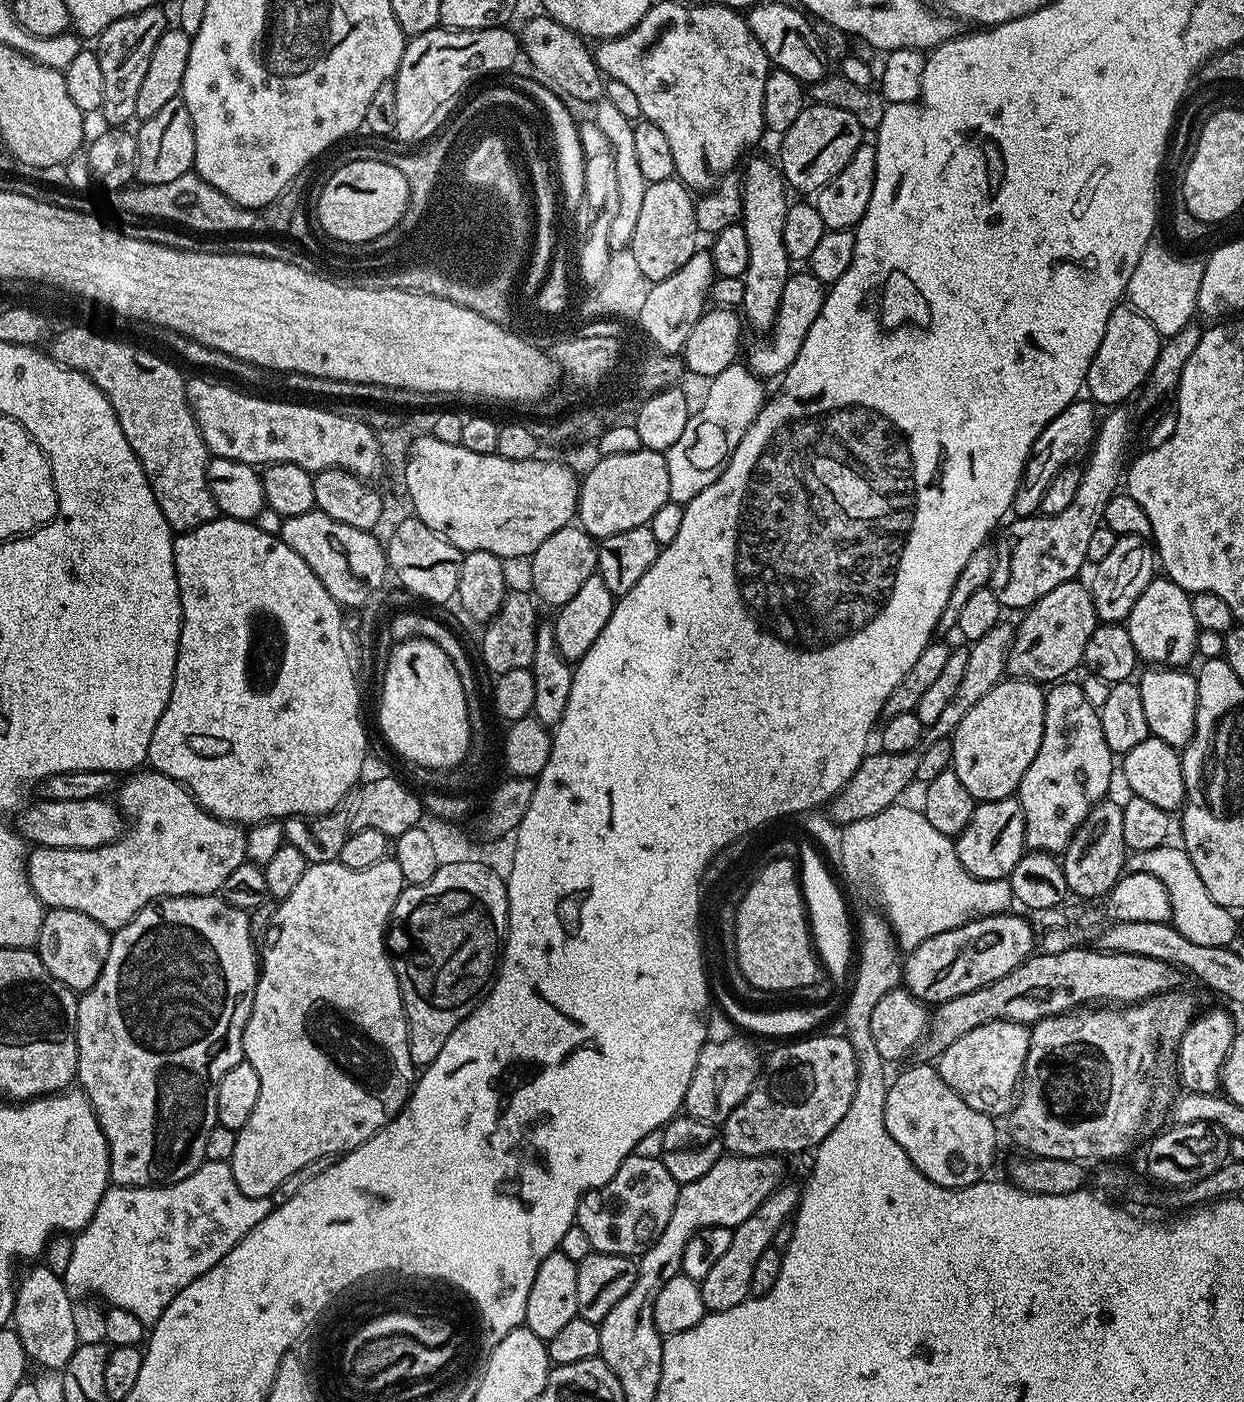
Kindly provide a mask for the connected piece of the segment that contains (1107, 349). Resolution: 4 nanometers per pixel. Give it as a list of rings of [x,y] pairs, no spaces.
[[[1118,306],[1110,314],[1110,318],[1106,318],[1106,334],[1102,334],[1102,342],[1098,342],[1098,354],[1094,354],[1090,370],[1084,379],[1087,395],[1100,406],[1120,406],[1128,402],[1124,400],[1131,401],[1144,387],[1150,370],[1154,370],[1154,362],[1158,362],[1161,343],[1160,332],[1154,330],[1154,326],[1150,326],[1150,322],[1142,318],[1142,314],[1138,314],[1131,306]]]

